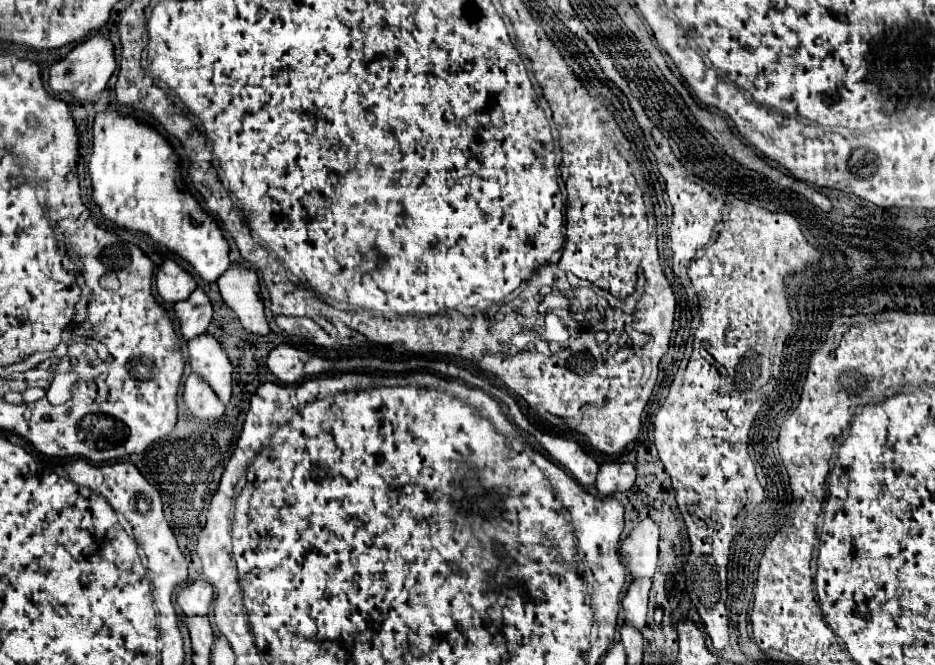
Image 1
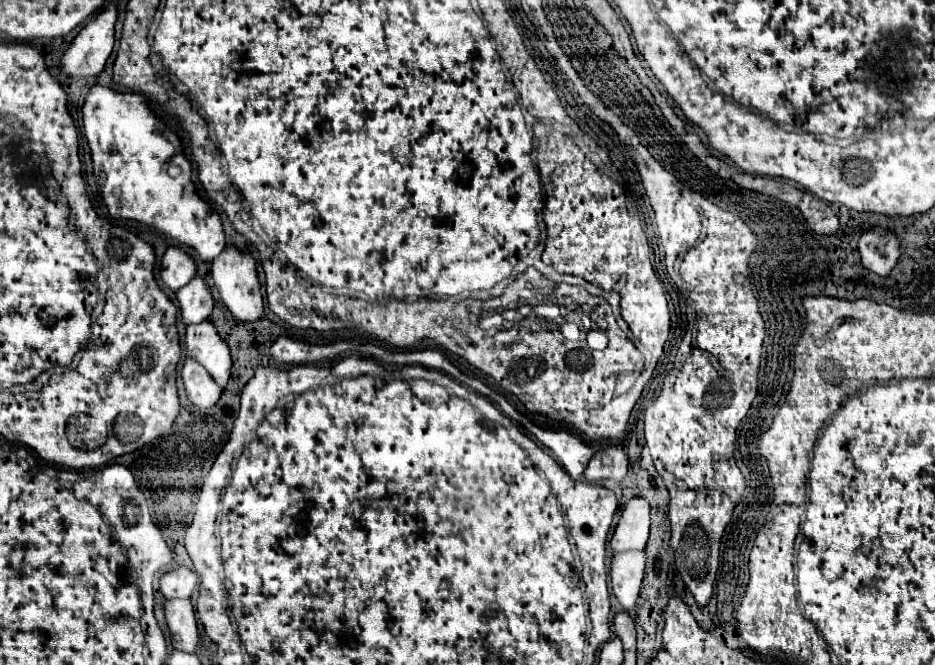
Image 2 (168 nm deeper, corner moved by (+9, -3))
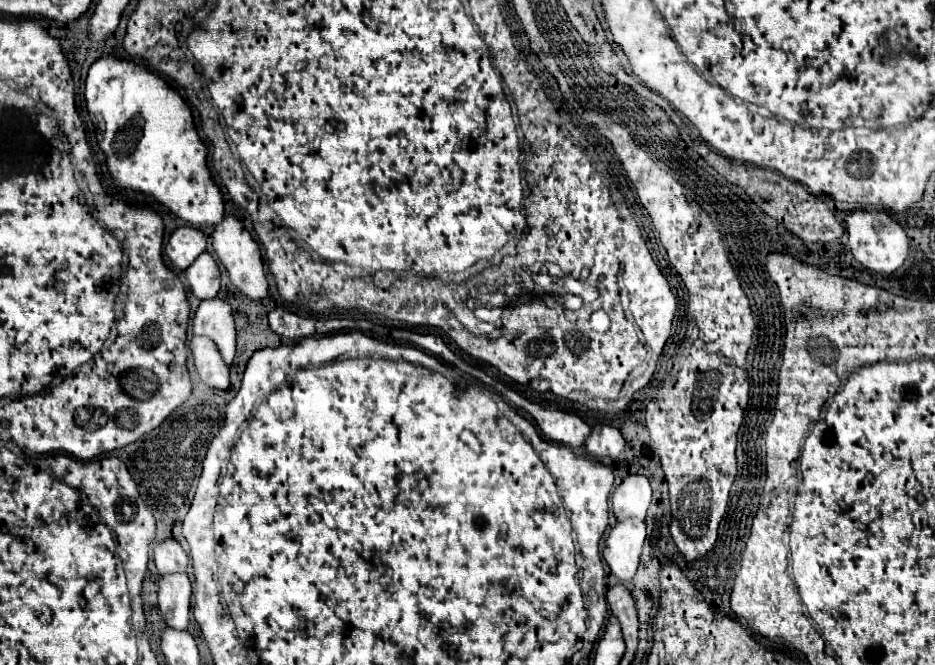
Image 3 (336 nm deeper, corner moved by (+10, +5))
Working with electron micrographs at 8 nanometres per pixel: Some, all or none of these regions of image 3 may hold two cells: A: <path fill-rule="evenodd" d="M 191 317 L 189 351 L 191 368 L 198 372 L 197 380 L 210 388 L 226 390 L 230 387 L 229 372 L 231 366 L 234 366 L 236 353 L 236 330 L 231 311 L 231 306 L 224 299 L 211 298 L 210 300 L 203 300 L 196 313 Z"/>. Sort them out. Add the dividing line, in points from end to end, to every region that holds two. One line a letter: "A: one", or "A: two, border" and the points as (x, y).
A: two, border (190, 336), (202, 335), (207, 337), (215, 345), (217, 352), (224, 362), (230, 366)

